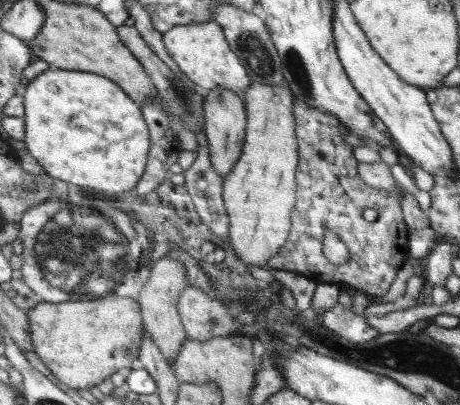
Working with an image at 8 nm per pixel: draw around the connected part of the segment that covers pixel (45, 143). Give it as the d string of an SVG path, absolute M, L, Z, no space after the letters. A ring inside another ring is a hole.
M52 67L35 76L34 79L27 81L27 85L23 88L23 96L23 117L25 123L24 142L27 146L29 154L31 154L31 156L35 156L35 160L43 166L45 173L48 175L51 174L52 177L59 178L59 180L76 184L78 187L83 188L83 186L85 186L85 188L95 188L95 190L97 190L97 196L100 196L103 192L105 192L105 195L109 197L117 196L119 194L124 194L125 192L131 192L136 188L136 185L139 184L139 180L147 168L148 153L150 152L149 137L151 132L148 130L148 123L144 118L141 105L138 104L118 83L113 82L110 78L105 78L104 75L92 72L63 70ZM81 112L87 112L87 118L89 118L91 122L103 122L103 126L105 126L103 136L97 136L97 134L93 134L93 130L91 130L91 128L85 128L85 126L81 126L81 124L73 122L73 118L75 118L75 116L79 116Z

